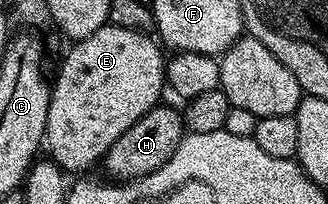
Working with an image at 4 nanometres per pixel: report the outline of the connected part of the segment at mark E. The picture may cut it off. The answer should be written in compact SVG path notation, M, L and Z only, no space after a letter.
M109 22L100 30L96 30L96 34L88 34L88 38L71 43L69 47L70 53L63 58L62 65L58 68L58 77L53 77L52 80L44 144L47 149L50 147L50 152L48 152L49 159L53 160L62 169L63 173L78 172L74 174L82 174L85 173L82 172L85 168L92 167L97 160L99 163L105 157L107 150L112 146L112 142L116 142L116 138L120 138L120 134L124 134L124 130L128 130L128 126L132 126L132 122L144 118L144 114L148 114L148 110L158 107L163 99L162 88L164 92L164 85L166 84L166 60L164 55L162 56L163 49L160 47L159 41L153 35L137 32L136 30L124 30L120 26Z

